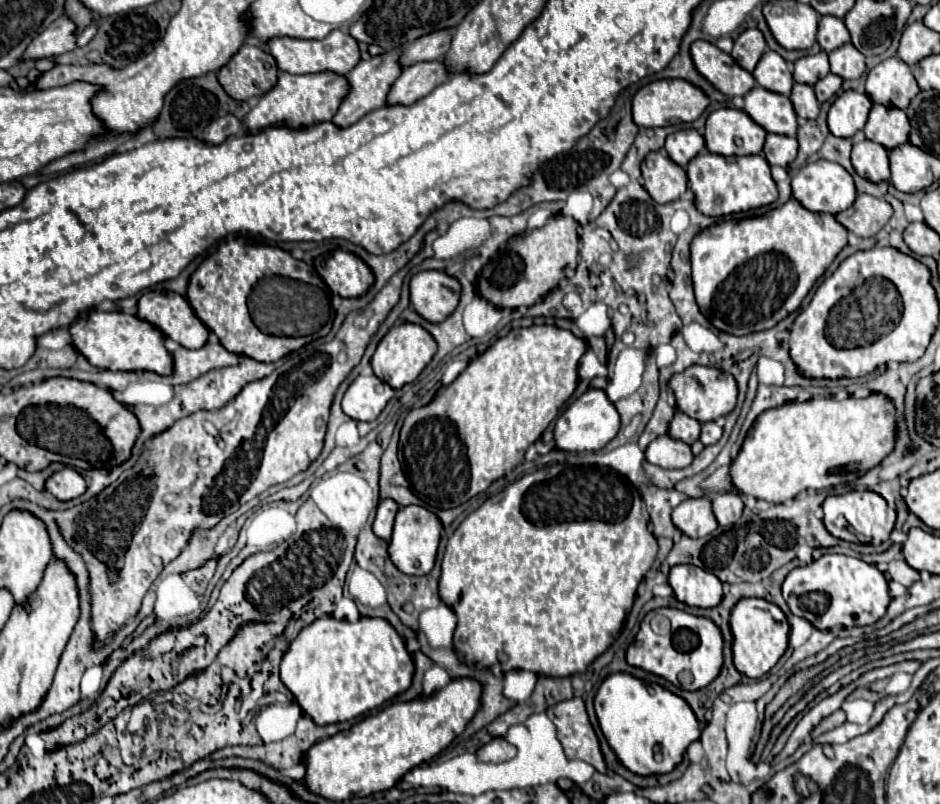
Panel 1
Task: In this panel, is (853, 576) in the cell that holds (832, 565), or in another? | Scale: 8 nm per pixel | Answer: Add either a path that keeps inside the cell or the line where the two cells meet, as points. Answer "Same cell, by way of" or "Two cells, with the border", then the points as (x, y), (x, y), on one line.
Same cell, by way of (844, 581)

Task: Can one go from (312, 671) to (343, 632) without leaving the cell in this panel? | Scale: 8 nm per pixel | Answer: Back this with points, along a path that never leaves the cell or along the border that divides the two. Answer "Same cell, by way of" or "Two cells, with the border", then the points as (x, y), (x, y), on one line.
Same cell, by way of (321, 648)

